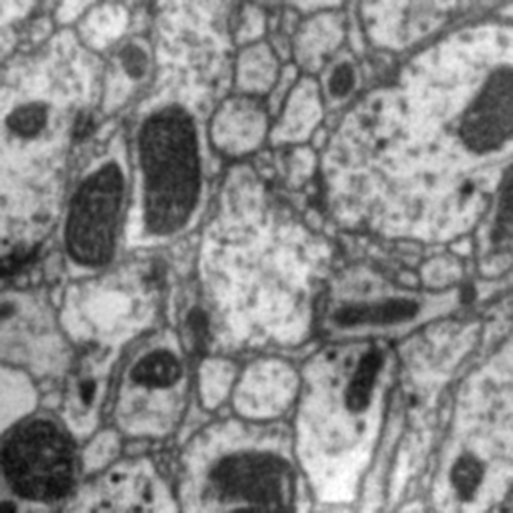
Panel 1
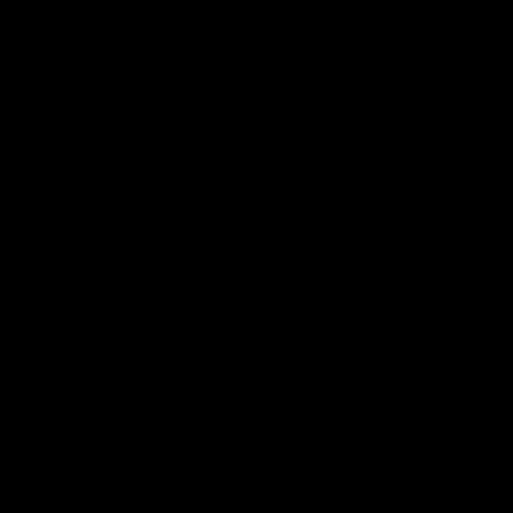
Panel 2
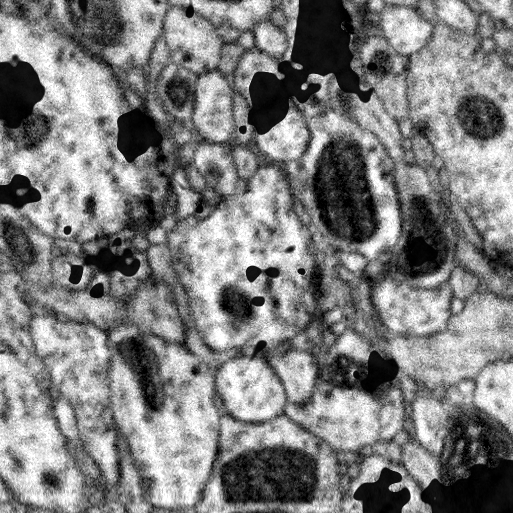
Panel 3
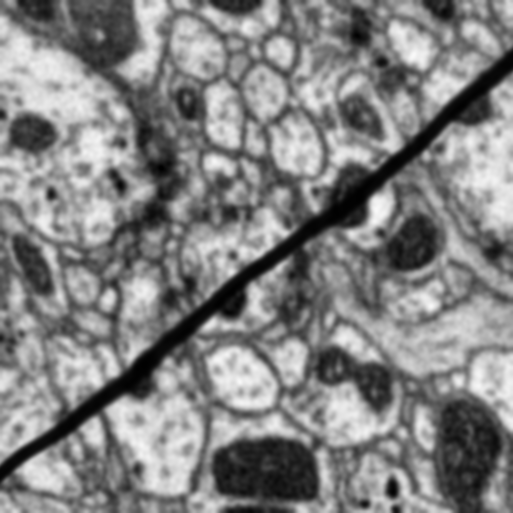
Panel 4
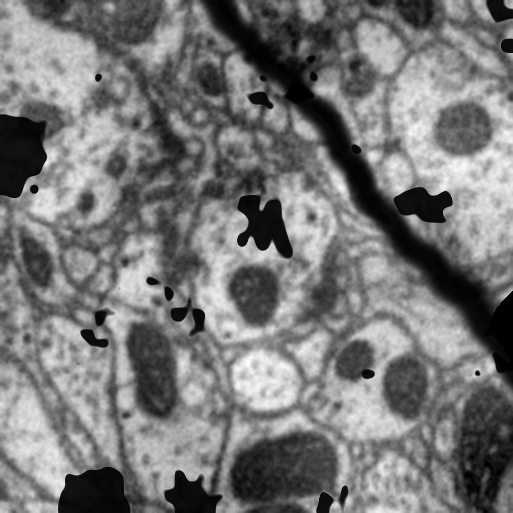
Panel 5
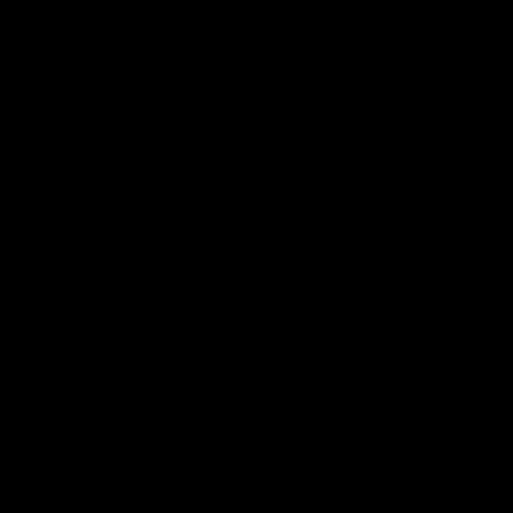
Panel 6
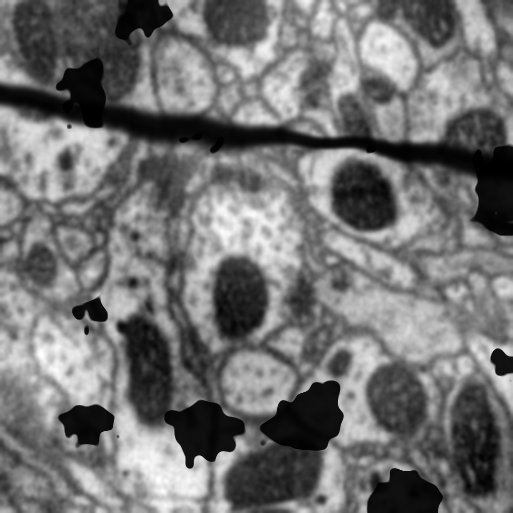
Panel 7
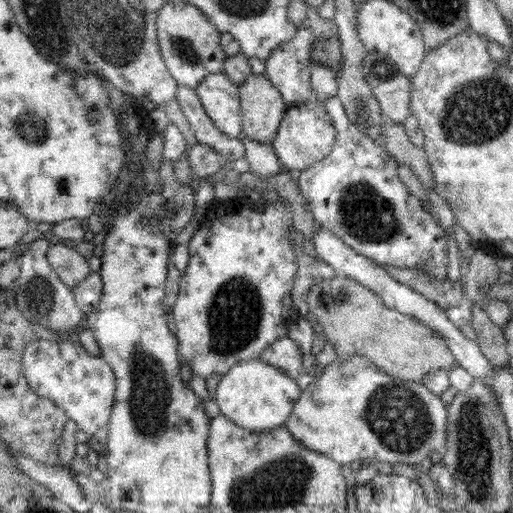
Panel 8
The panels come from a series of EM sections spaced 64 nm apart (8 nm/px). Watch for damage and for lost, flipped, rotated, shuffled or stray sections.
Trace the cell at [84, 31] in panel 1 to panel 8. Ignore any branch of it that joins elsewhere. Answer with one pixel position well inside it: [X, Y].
[383, 28]

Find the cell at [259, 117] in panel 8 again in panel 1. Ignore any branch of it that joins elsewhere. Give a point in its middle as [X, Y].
[255, 68]

